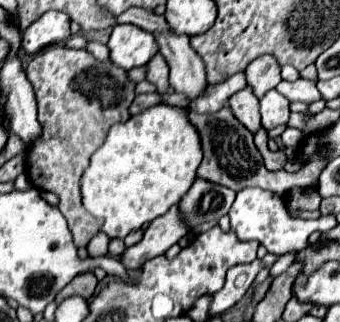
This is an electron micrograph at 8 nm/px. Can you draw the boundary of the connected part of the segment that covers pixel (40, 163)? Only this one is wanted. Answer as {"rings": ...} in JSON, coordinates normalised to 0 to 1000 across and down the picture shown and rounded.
{"rings":[[[185,140],[115,165],[74,227],[97,264],[115,339],[109,370],[126,401],[79,463],[79,543],[103,587],[150,593],[174,612],[174,643],[203,693],[221,761],[256,767],[262,742],[291,717],[238,630],[232,550],[274,469],[303,444],[315,401],[385,363],[379,332],[397,301],[397,258],[374,245],[368,220],[344,239],[332,196],[285,189],[244,152],[191,152]]]}

